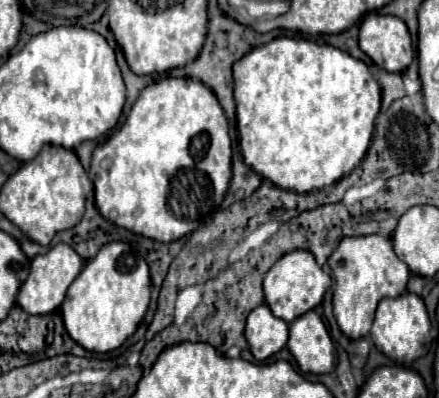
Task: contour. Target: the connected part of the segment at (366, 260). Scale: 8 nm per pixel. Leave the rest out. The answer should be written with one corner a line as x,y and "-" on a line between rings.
383,235
343,237
333,255
329,257
329,267
335,277
333,313
339,329
349,339
365,337
373,325
377,303
385,297
403,295
411,277
409,267
393,253
391,239

